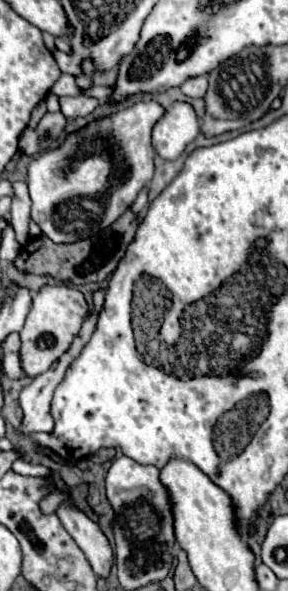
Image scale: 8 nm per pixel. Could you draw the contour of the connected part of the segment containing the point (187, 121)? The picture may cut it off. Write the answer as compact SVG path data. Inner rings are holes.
M174 103L152 129L152 145L162 159L174 161L200 133L194 109L188 103Z

